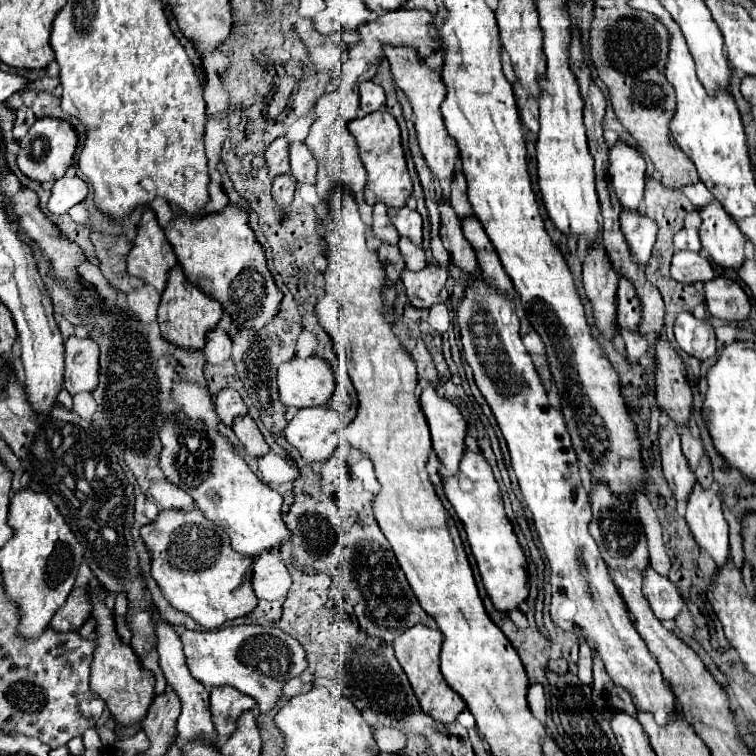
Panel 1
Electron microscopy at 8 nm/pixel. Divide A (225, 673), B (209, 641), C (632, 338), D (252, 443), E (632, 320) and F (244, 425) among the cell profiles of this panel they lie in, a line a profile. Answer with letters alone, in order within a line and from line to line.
A B
C
D F
E

